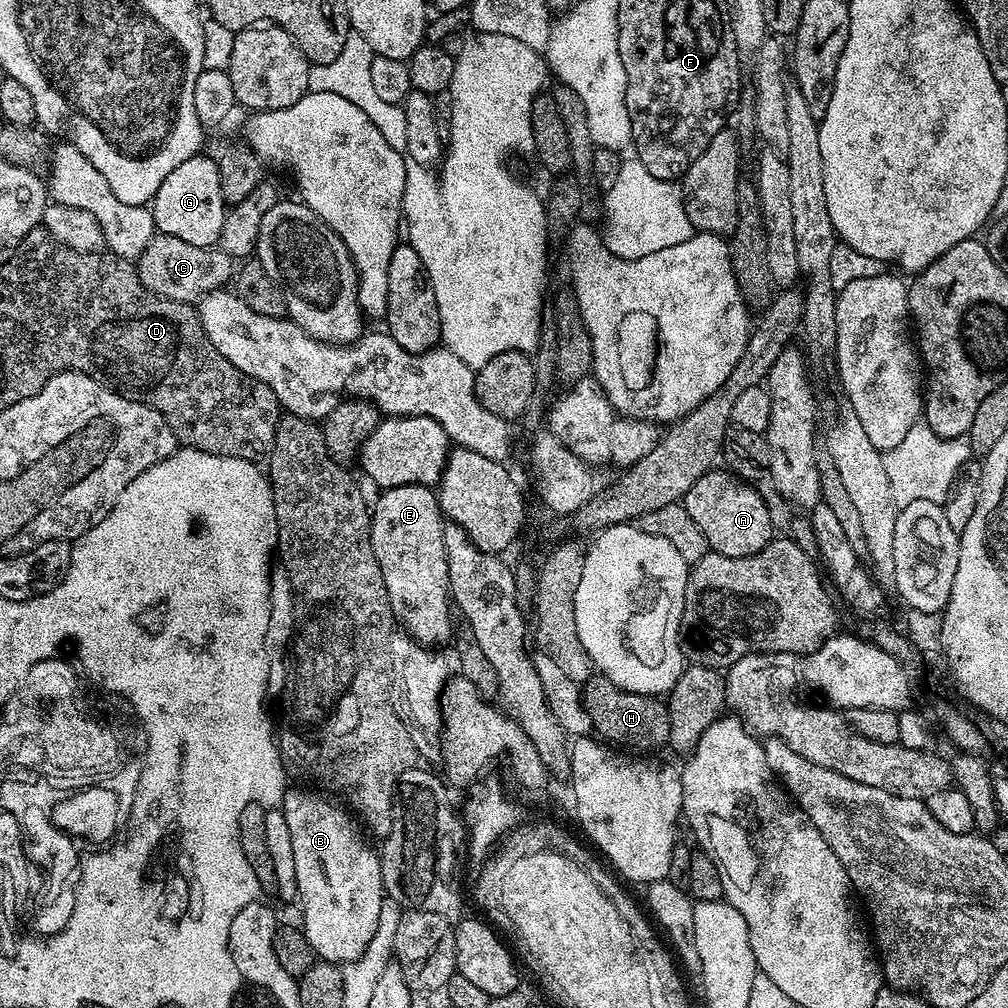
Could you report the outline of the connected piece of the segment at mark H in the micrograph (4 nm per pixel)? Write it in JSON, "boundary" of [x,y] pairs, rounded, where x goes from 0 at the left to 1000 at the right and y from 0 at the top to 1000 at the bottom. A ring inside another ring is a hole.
{"boundary":[[[594,669],[588,670],[586,675],[578,676],[577,686],[579,699],[585,708],[587,721],[592,731],[623,744],[655,742],[663,738],[665,708],[662,697],[656,691],[622,687],[609,681],[609,677],[605,677]],[[615,738],[620,738],[620,740]]]}

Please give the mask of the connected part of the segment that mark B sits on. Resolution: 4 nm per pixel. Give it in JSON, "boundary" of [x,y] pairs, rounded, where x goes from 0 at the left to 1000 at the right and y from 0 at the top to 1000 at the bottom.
{"boundary":[[[287,781],[280,799],[284,820],[288,823],[288,836],[292,838],[294,887],[298,905],[302,908],[300,923],[316,951],[340,958],[359,947],[363,938],[367,938],[367,931],[371,931],[371,922],[375,920],[375,907],[379,907],[379,895],[383,891],[377,851],[374,842],[365,838],[366,830],[344,801],[338,800],[320,785],[306,782]]]}

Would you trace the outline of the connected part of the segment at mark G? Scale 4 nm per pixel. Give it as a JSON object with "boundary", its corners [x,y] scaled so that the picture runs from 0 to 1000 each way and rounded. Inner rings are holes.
{"boundary":[[[205,153],[185,157],[181,165],[169,169],[161,185],[149,199],[155,230],[169,236],[181,236],[188,244],[217,243],[224,203],[220,196],[220,181],[216,181],[216,162]]]}

